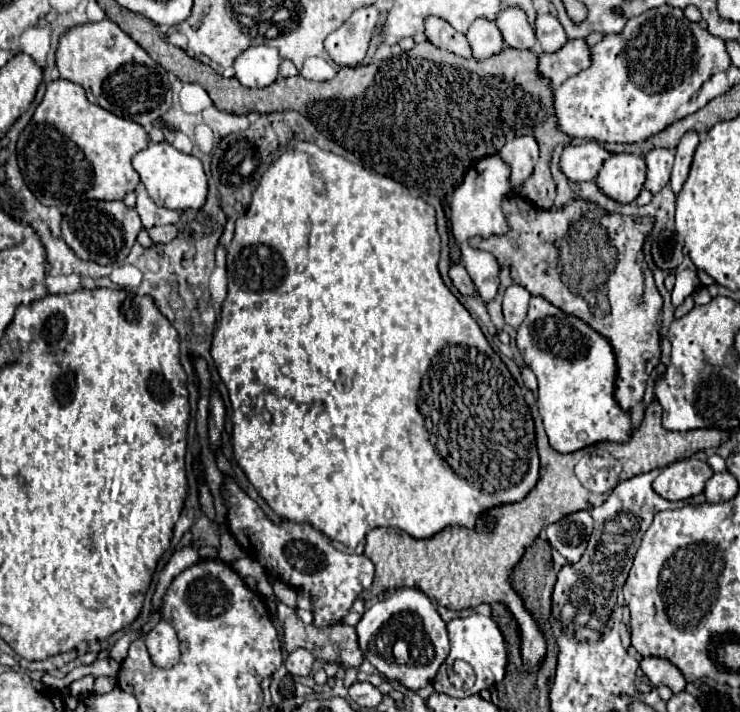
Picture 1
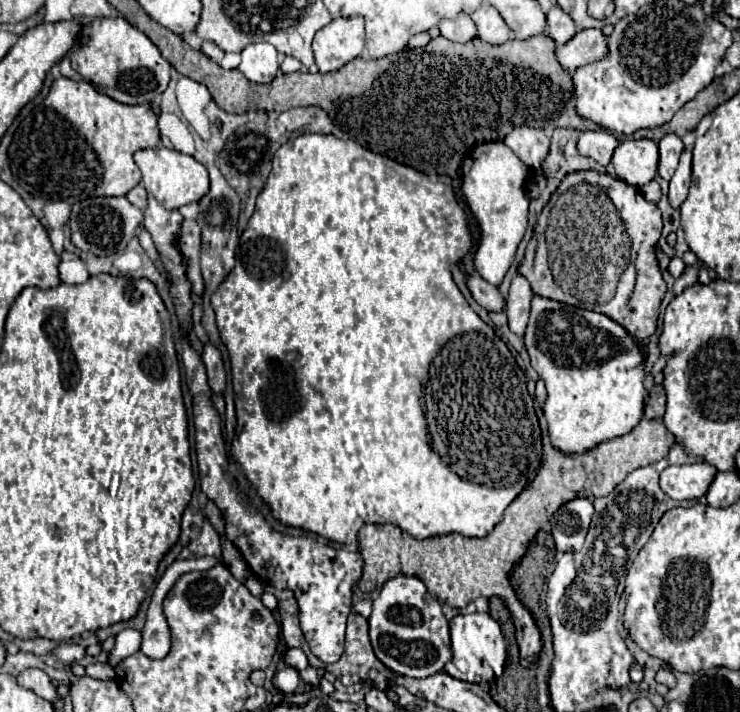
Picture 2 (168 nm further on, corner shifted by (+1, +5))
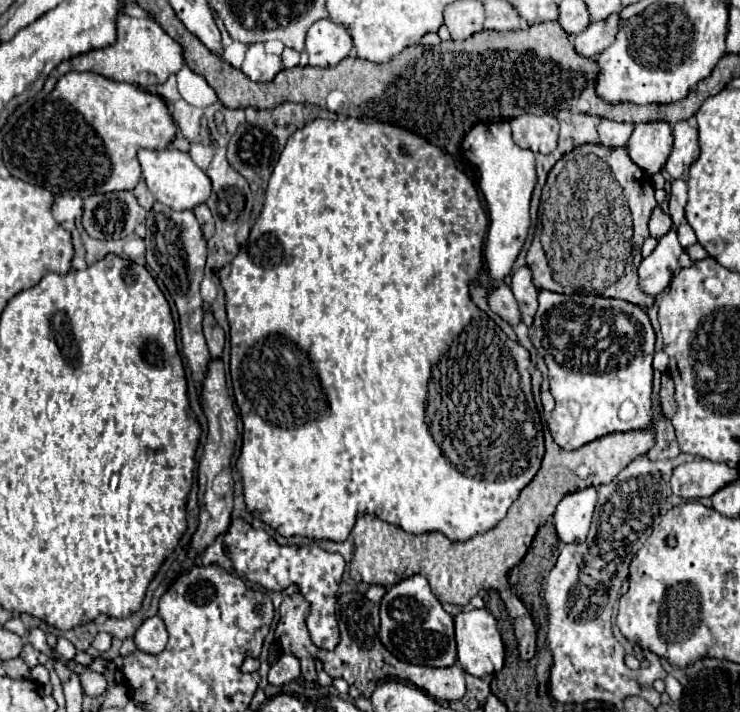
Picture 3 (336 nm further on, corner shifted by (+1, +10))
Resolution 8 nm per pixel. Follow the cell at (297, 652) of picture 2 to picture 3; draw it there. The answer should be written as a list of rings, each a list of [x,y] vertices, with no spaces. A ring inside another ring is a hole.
[[[282,655],[268,671],[268,683],[270,685],[286,685],[292,683],[294,679],[298,679],[300,675],[300,661],[296,661],[296,657],[292,655]]]

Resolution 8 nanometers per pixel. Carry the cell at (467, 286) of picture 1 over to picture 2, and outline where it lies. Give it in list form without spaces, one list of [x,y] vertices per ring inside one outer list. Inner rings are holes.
[[[480,274],[466,276],[466,284],[468,284],[468,290],[470,290],[472,298],[482,308],[486,308],[486,310],[502,310],[504,308],[504,298],[498,292],[498,288],[488,284],[484,278],[480,278]]]

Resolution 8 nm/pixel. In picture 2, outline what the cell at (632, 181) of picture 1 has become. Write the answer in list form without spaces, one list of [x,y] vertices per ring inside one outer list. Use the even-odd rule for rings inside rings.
[[[626,140],[612,156],[612,174],[624,180],[628,186],[642,188],[656,176],[658,150],[654,140]]]

